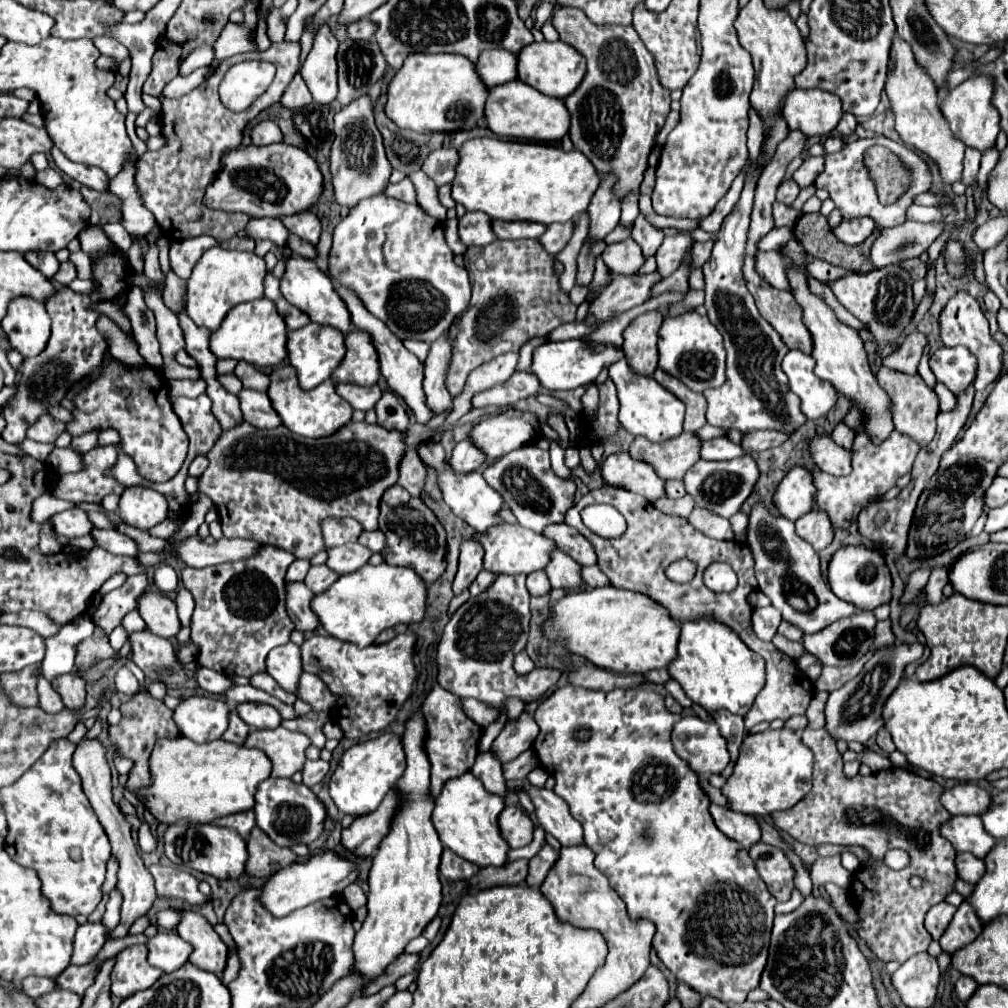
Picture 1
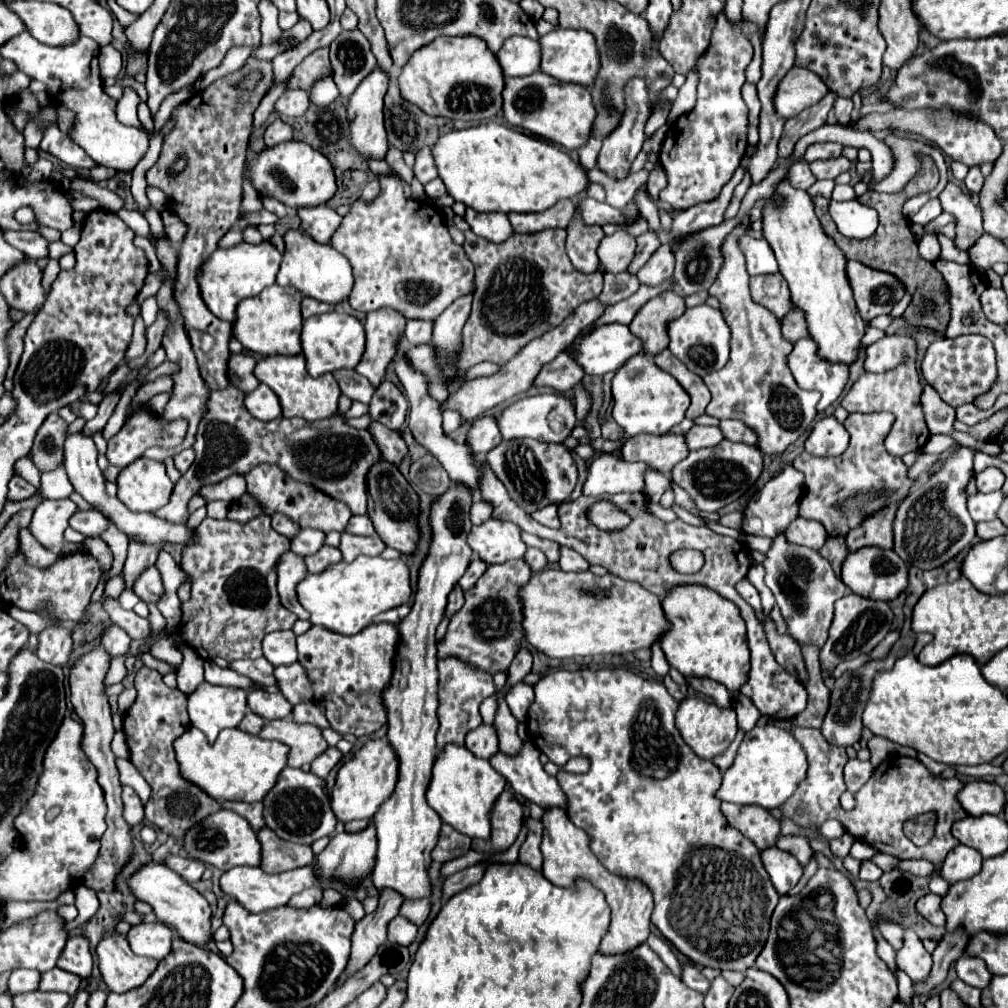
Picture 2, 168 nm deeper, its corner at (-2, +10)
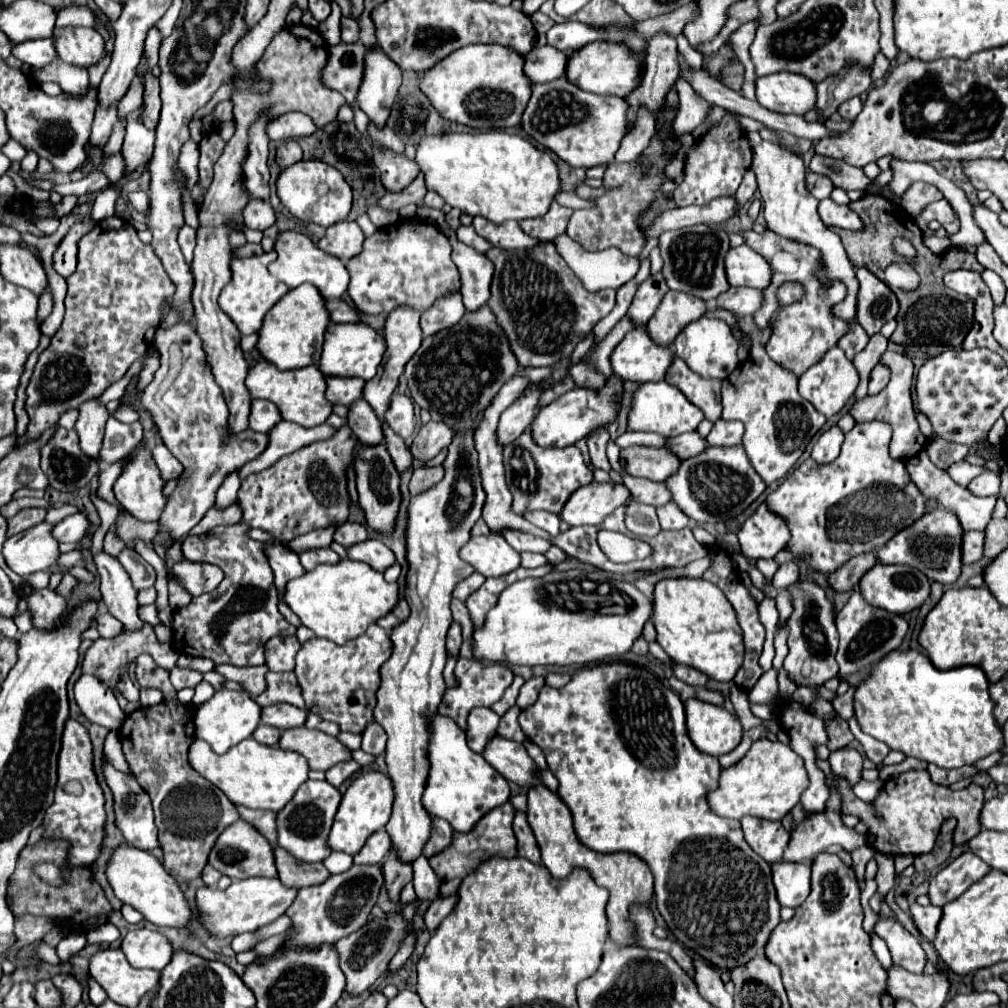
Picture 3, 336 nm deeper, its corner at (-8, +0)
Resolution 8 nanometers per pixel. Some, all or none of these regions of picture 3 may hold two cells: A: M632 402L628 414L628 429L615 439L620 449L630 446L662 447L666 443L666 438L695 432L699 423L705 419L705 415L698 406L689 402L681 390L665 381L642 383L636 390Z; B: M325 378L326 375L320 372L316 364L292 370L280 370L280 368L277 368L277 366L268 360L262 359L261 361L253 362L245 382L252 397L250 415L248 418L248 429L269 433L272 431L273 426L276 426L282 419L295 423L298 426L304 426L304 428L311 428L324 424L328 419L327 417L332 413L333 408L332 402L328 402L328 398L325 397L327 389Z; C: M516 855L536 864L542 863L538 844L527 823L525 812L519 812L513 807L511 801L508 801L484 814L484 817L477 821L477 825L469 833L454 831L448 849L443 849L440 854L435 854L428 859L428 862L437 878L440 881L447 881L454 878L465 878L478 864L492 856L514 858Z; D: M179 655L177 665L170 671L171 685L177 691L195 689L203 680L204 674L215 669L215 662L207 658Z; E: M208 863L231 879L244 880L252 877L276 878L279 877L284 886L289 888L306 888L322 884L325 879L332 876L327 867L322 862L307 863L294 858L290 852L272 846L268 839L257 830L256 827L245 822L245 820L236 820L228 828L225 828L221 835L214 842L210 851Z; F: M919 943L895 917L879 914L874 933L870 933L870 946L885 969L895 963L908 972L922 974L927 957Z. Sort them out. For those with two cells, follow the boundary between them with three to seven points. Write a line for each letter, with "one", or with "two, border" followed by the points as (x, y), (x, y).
A: two, border (628, 429), (655, 432), (665, 438)
B: two, border (252, 399), (268, 399), (276, 407), (278, 414), (282, 418)
C: two, border (516, 810), (511, 826), (516, 839), (517, 854)
D: two, border (176, 665), (196, 669), (203, 674)
E: two, border (274, 847), (273, 854), (278, 876)
F: two, border (874, 933), (884, 941), (894, 962)

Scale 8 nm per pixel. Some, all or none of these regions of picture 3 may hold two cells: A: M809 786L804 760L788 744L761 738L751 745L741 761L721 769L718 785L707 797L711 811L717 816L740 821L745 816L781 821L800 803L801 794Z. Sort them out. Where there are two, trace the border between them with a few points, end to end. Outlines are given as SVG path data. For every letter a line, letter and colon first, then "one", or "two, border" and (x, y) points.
A: one

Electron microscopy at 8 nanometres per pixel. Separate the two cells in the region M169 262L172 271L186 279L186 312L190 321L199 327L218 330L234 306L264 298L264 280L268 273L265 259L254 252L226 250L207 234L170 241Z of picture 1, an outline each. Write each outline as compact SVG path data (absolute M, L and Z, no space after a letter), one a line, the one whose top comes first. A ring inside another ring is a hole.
M207 234L193 239L170 241L169 262L172 271L179 278L189 279L193 267L197 265L204 252L218 244L215 238Z
M221 244L206 250L186 279L186 312L197 326L218 330L223 325L229 310L245 302L264 298L264 280L268 273L265 259L254 252L226 250Z

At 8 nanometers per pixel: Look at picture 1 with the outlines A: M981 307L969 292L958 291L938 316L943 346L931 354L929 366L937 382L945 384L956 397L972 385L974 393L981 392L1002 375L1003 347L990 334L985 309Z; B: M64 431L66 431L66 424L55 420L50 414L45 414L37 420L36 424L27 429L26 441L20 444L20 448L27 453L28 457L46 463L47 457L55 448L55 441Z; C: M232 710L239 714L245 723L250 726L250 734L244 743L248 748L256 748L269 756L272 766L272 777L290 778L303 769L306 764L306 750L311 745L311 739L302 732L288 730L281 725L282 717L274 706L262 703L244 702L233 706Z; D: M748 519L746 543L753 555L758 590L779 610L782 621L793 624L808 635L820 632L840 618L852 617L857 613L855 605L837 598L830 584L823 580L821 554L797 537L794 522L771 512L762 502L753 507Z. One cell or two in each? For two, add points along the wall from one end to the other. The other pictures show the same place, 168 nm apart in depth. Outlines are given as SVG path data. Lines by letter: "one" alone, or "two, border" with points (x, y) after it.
A: two, border (943, 345), (964, 345), (976, 357), (977, 367), (972, 384)
B: two, border (27, 438), (39, 442), (54, 443)
C: two, border (280, 725), (272, 728), (250, 729)
D: one

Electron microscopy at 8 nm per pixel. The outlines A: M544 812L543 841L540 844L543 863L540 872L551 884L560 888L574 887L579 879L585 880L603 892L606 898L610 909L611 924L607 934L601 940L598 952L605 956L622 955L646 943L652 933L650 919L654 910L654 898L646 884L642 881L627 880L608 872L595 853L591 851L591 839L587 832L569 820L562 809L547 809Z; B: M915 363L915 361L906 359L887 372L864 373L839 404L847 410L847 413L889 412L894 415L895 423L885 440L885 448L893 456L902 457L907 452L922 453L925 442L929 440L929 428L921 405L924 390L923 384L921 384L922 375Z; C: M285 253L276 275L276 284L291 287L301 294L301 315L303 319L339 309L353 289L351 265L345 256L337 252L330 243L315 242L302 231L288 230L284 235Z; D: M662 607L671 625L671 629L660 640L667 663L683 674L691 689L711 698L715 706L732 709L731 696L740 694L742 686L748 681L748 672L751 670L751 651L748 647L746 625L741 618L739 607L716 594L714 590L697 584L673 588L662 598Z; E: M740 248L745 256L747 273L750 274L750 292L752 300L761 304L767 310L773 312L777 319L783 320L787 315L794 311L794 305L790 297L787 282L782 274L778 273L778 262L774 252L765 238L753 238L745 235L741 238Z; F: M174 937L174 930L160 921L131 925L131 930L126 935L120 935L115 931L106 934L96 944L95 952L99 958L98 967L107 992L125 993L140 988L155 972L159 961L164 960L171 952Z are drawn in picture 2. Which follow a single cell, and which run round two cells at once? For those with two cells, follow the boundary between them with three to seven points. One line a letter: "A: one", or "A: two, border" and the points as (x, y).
A: one
B: one
C: two, border (302, 297), (312, 297), (319, 301), (332, 303), (337, 308)
D: two, border (686, 678), (697, 677), (718, 681), (731, 694)
E: two, border (777, 273), (758, 274), (750, 277)
F: two, border (126, 935), (127, 943), (135, 954), (155, 958), (158, 961)

